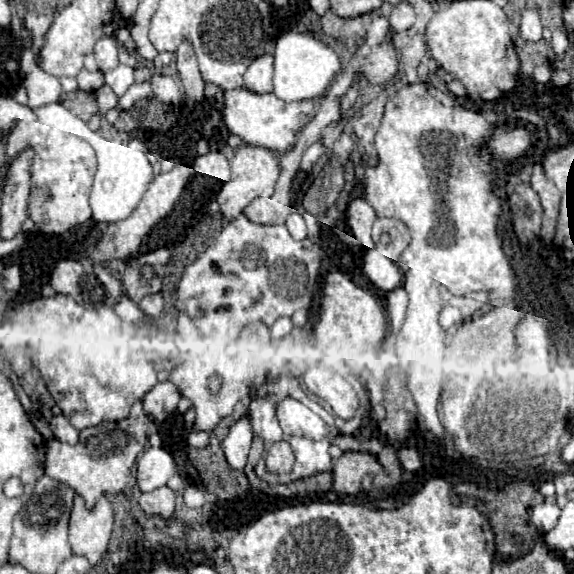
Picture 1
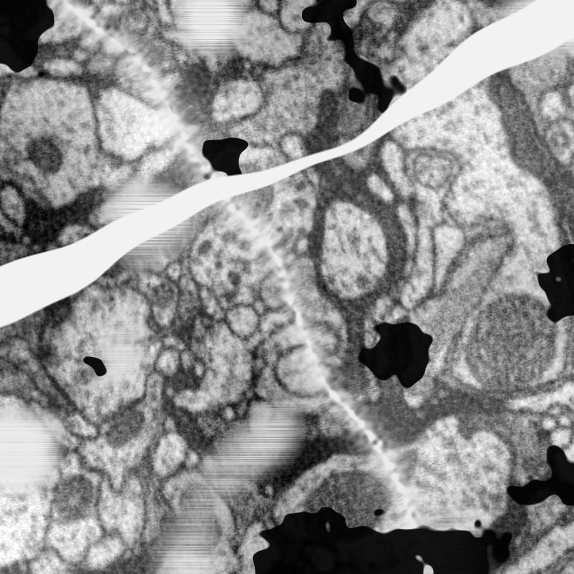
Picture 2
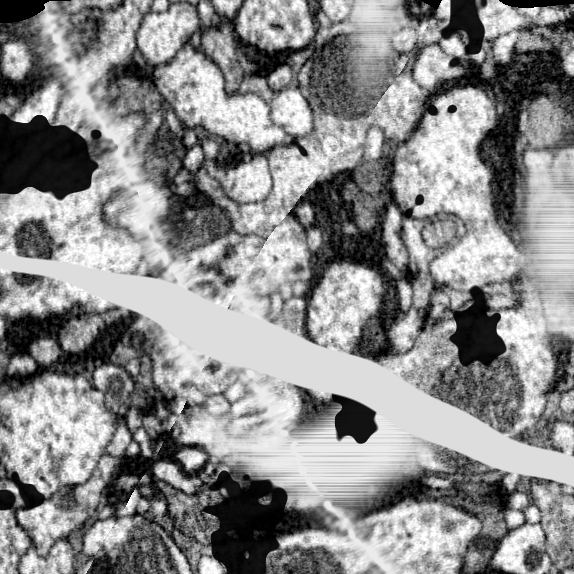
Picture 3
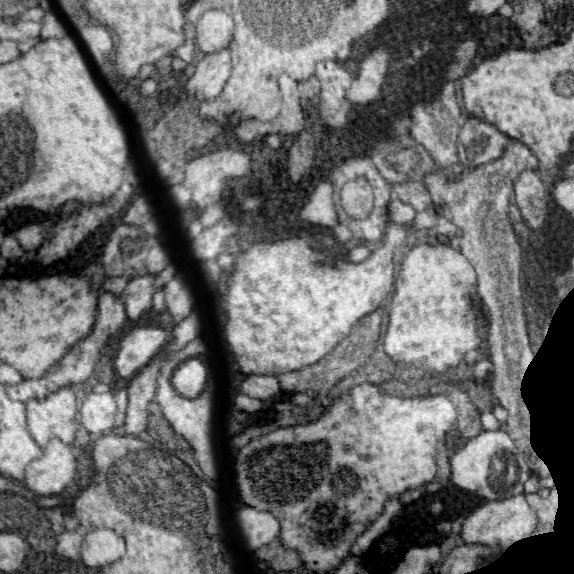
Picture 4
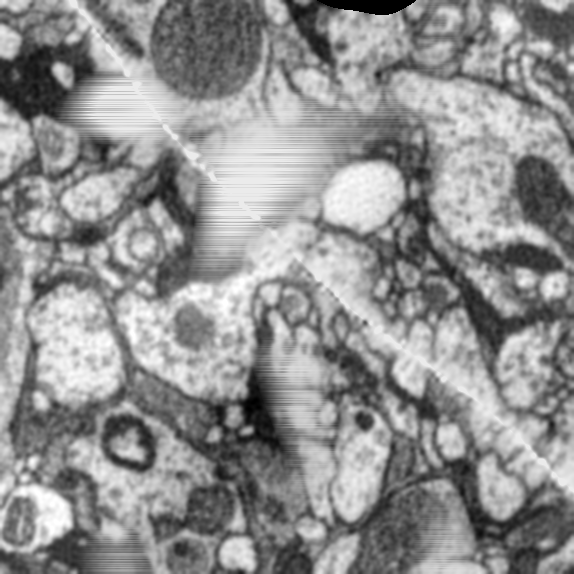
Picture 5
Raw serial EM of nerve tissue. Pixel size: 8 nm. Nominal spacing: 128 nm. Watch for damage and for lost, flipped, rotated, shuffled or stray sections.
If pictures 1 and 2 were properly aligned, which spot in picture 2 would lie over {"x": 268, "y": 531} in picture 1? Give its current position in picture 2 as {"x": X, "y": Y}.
{"x": 294, "y": 496}

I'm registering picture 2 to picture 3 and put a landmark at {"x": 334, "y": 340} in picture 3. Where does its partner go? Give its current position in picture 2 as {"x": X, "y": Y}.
{"x": 348, "y": 296}

